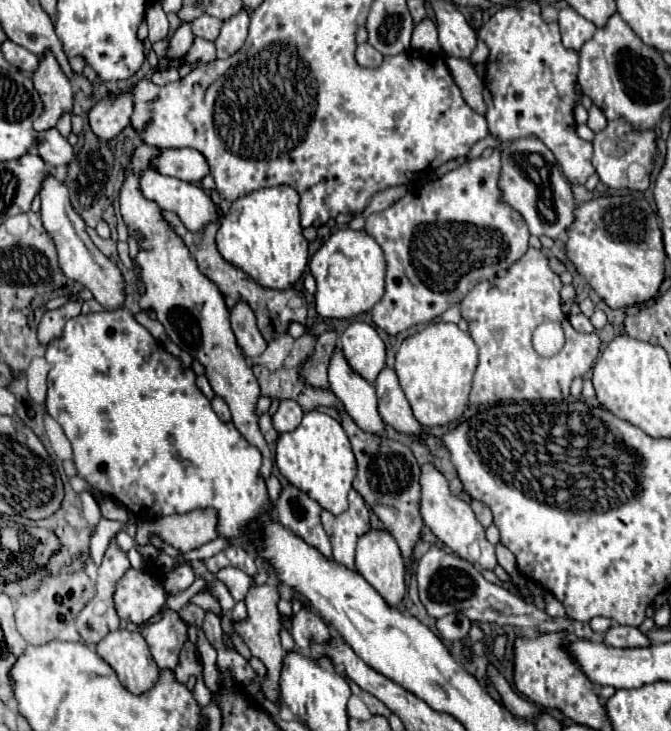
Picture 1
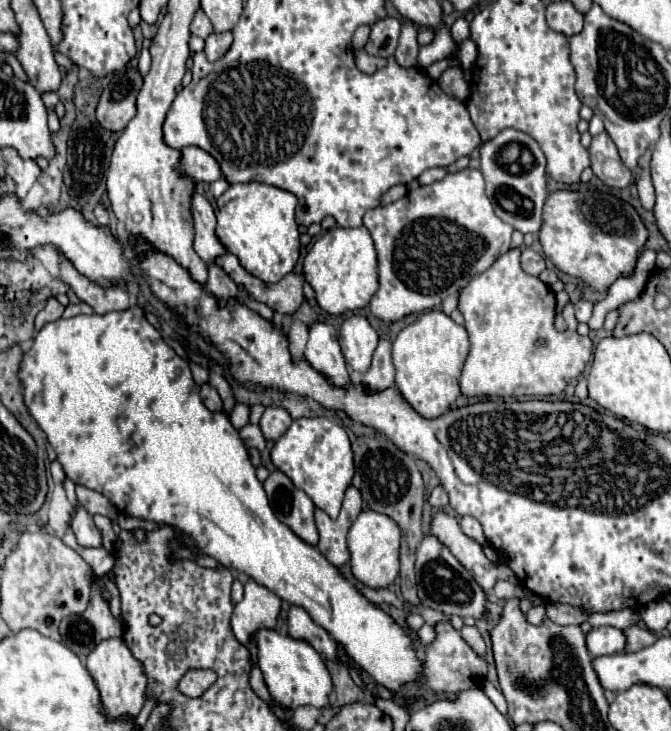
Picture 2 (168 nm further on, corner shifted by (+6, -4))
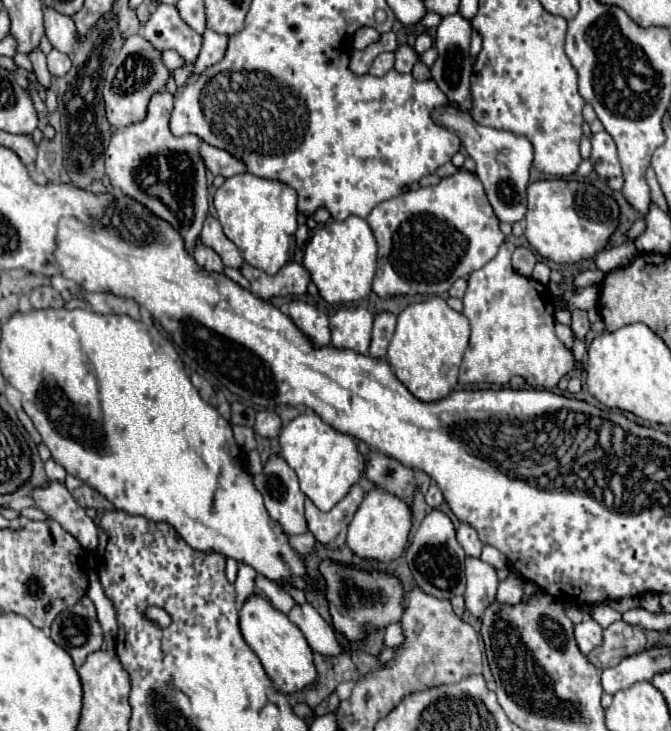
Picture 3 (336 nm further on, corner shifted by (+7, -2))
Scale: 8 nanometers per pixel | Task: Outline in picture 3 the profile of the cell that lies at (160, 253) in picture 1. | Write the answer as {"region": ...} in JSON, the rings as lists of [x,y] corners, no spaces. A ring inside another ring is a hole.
{"region":[[[154,94],[148,106],[148,116],[132,126],[120,128],[106,148],[106,174],[114,188],[120,188],[130,198],[142,202],[154,210],[160,218],[166,218],[186,240],[186,248],[192,250],[208,214],[208,184],[206,168],[200,156],[202,138],[198,136],[172,136],[168,128],[172,112],[172,94]]]}

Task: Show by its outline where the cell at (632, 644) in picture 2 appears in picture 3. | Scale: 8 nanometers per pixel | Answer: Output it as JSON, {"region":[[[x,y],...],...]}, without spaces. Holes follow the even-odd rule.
{"region":[[[614,622],[610,624],[602,634],[602,644],[596,646],[586,658],[590,664],[594,664],[598,670],[604,670],[606,666],[616,666],[624,656],[632,656],[644,650],[646,636],[640,626],[632,626],[626,622]],[[602,654],[610,656],[610,662],[602,662]]]}

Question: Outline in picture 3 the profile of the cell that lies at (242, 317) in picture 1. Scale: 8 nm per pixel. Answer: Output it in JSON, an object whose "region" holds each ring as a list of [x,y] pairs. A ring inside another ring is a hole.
{"region":[[[200,238],[196,240],[196,246],[194,246],[192,256],[194,256],[194,260],[196,260],[202,268],[206,268],[206,270],[210,270],[210,272],[222,272],[222,268],[224,268],[220,256],[218,256],[212,248],[208,248],[206,244],[202,244]]]}

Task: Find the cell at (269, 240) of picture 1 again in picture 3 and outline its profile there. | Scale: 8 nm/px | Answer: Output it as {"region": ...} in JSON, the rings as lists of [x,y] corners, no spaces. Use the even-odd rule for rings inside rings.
{"region":[[[246,172],[228,178],[216,190],[214,208],[224,234],[242,250],[244,260],[254,268],[276,274],[290,260],[290,246],[298,228],[296,198],[296,190],[288,184]]]}

